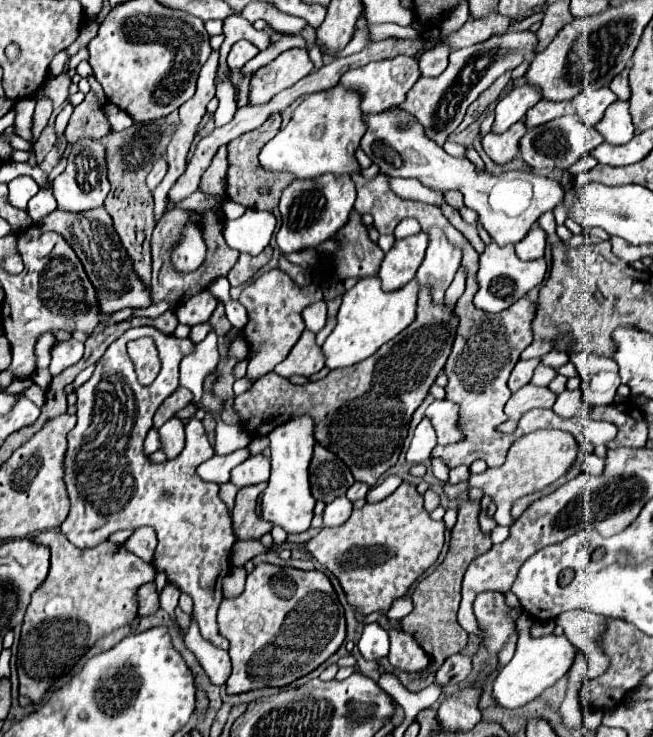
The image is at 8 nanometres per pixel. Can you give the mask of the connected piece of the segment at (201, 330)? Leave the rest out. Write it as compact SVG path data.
M201 323L201 325L193 325L191 327L191 333L189 333L189 339L191 341L195 341L195 343L199 343L199 341L203 341L205 337L207 337L207 333L211 331L211 325L209 323Z

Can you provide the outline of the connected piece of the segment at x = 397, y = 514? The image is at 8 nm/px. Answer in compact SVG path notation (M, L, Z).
M403 481L385 501L367 503L363 509L355 509L351 521L341 527L323 527L309 543L307 549L315 555L315 559L325 565L339 581L347 593L347 601L361 609L365 615L373 611L387 611L393 599L403 597L415 579L419 579L439 557L441 547L445 543L445 523L433 521L429 513L423 509L423 495L415 485Z

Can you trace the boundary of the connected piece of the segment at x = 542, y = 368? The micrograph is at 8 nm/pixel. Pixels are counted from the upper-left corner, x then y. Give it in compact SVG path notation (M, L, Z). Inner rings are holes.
M541 363L541 365L535 369L535 375L533 375L531 383L533 383L533 385L549 385L555 377L557 377L557 371Z

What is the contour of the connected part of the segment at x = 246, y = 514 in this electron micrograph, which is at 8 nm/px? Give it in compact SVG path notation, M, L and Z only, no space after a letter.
M259 483L259 485L239 489L237 499L235 499L235 507L231 511L233 535L237 541L259 539L261 535L265 535L273 529L273 525L269 525L269 521L263 521L255 515L257 497L263 493L265 487L267 487L265 483Z

